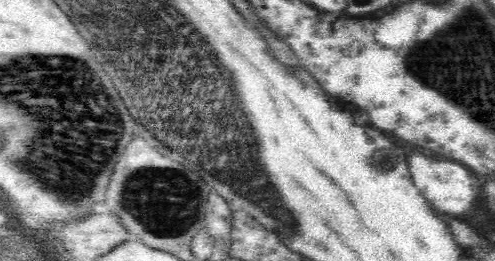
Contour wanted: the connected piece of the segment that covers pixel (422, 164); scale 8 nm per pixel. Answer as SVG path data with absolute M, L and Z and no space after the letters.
M413 152L411 180L413 186L419 189L423 198L429 200L429 204L431 202L433 208L449 214L465 214L479 197L479 179L474 172L465 165L447 158L427 158L423 154Z

